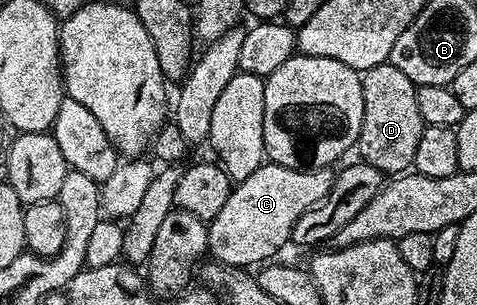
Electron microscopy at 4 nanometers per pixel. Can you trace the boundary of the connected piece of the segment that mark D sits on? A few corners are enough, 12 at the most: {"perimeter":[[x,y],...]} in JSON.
{"perimeter":[[393,64],[366,70],[359,159],[412,168],[426,127],[418,85]]}

